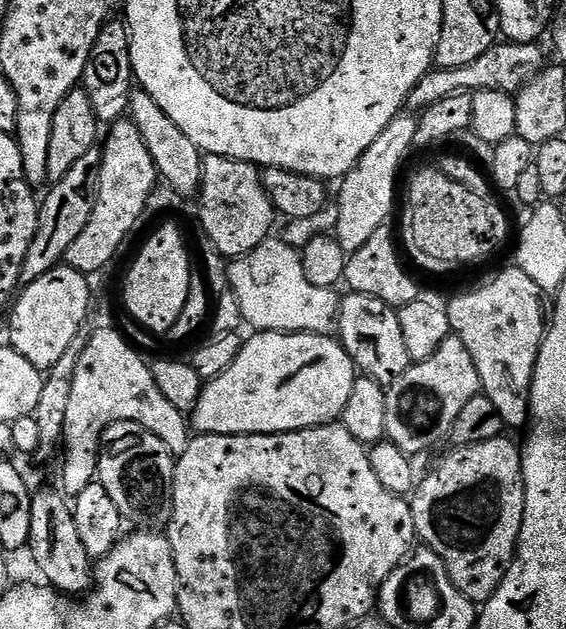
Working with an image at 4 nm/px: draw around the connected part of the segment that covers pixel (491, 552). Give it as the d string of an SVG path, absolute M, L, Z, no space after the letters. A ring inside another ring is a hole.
M501 436L494 440L482 440L482 444L458 446L451 451L410 494L410 505L414 516L417 539L432 550L446 564L454 588L472 602L489 602L516 556L516 545L520 539L522 516L526 508L524 473L522 472L522 450L519 445Z

